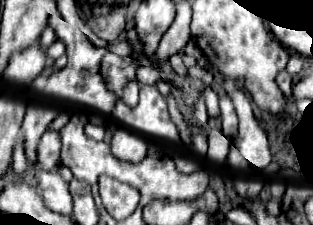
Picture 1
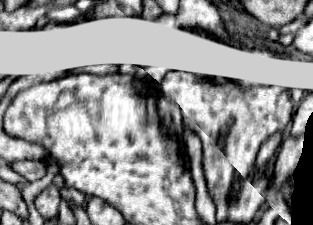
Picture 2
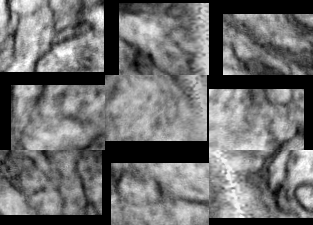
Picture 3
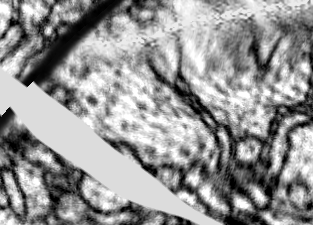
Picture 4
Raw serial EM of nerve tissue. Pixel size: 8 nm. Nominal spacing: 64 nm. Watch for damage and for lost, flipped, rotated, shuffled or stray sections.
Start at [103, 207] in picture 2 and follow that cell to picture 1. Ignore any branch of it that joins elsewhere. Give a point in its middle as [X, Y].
[130, 145]

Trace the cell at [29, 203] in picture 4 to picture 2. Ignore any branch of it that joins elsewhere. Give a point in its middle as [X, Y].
[48, 203]

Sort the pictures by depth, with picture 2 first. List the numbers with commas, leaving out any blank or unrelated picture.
2, 4, 3, 1

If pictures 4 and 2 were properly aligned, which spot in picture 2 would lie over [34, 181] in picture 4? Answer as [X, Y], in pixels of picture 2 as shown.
[52, 201]

